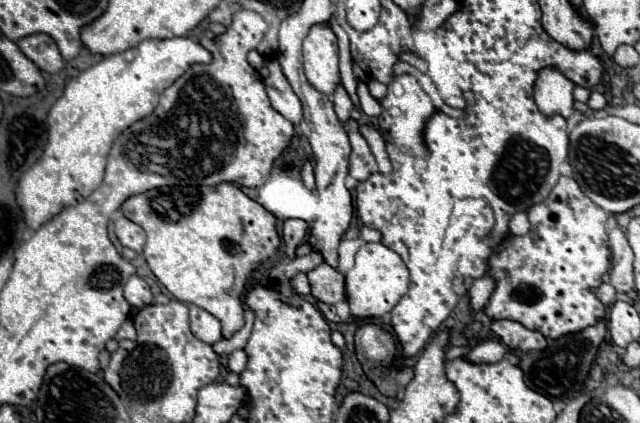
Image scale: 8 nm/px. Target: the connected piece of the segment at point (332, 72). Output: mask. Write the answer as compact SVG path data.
M317 25L303 41L303 63L307 81L321 93L331 95L341 83L337 37L331 27Z

